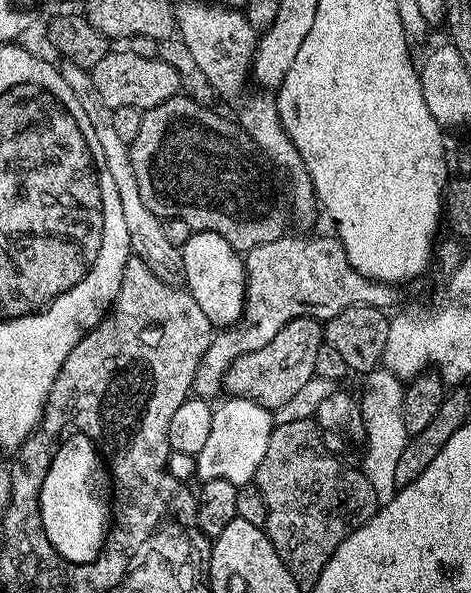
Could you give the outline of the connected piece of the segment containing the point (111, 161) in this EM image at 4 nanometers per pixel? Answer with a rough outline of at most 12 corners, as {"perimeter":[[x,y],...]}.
{"perimeter":[[60,69],[88,115],[115,181],[131,253],[179,285],[181,249],[145,207],[129,143],[114,131],[90,71]]}

